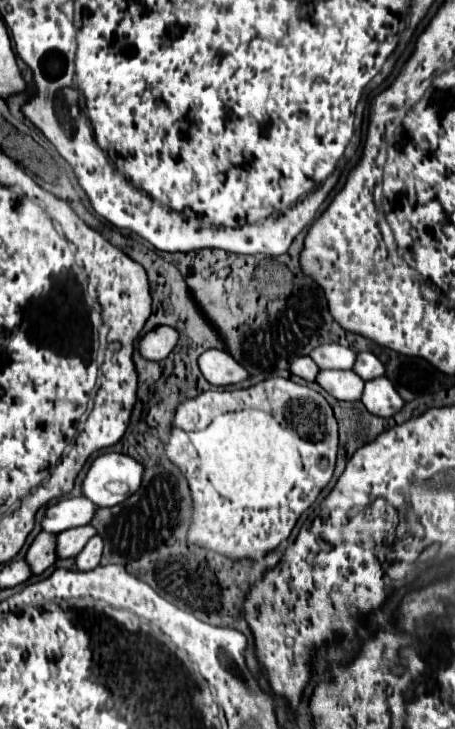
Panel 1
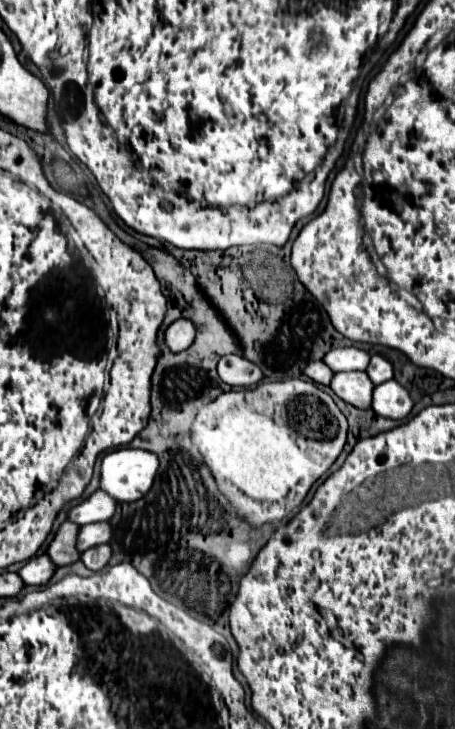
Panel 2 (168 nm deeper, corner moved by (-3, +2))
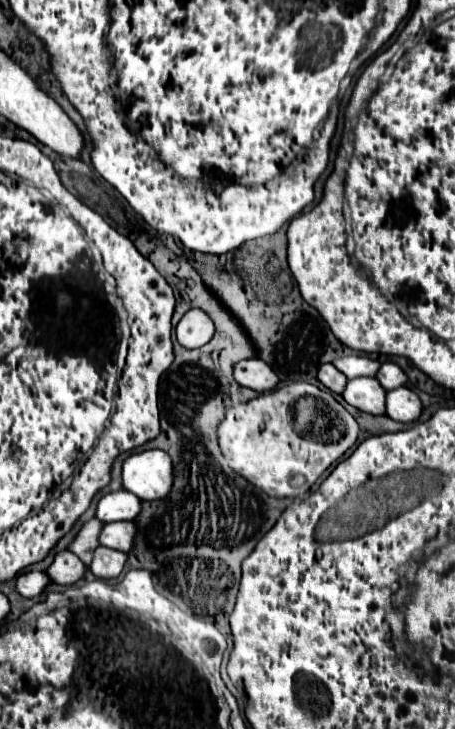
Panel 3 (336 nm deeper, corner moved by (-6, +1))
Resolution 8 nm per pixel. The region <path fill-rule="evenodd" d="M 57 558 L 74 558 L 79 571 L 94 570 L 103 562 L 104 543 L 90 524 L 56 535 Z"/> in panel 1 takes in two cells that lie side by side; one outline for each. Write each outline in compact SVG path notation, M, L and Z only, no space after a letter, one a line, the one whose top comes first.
M90 524L60 532L56 535L55 553L57 558L74 558L95 534L97 534L96 529Z
M95 534L95 536L87 541L87 544L81 549L81 552L74 557L76 567L79 571L94 570L96 566L103 562L103 553L103 540L99 534Z

